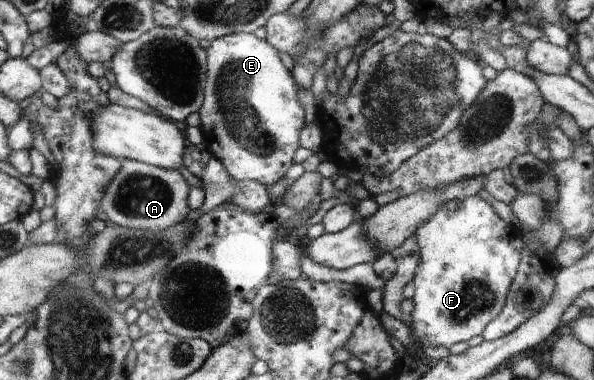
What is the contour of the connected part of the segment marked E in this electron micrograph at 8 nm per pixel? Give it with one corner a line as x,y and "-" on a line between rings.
235,33
229,36
224,36
211,41
211,45
206,50
208,75
206,78
206,85
204,88
204,99
201,108
198,110
200,114
200,125
204,136
204,152
207,156
215,156
219,159
223,166
227,169
227,172
238,181
243,181
245,178
251,178
251,180
257,180
261,184
265,184
269,187
270,184
275,184
279,179
285,176
285,172
293,166
293,156
295,156
295,150
300,147
300,132
306,125
305,111
298,101
298,86
294,81
292,73
283,65
281,59
279,59
278,50
273,48
266,39
259,39
254,33

